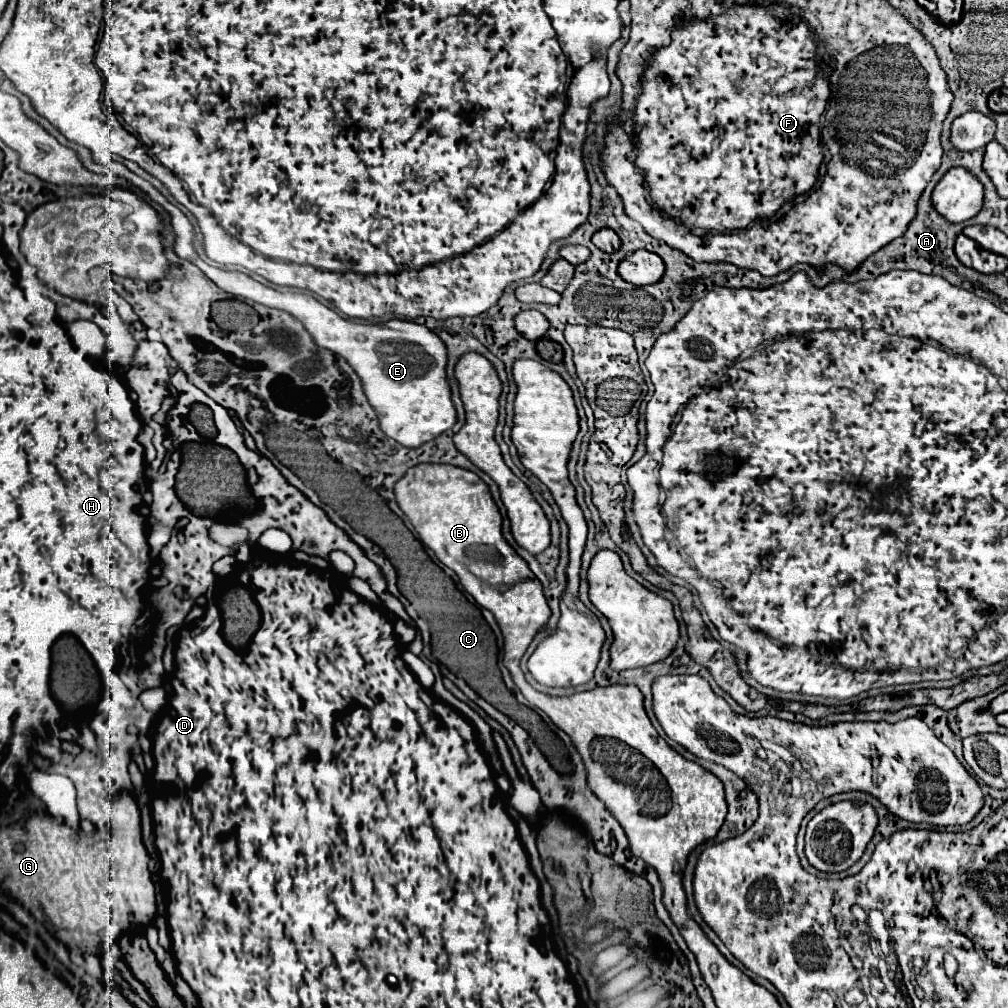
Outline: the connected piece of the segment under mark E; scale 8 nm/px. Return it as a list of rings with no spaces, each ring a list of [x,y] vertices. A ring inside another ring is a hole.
[[[290,304],[290,314],[304,322],[314,342],[348,360],[364,384],[364,394],[374,406],[384,434],[398,444],[418,448],[456,424],[456,408],[446,378],[446,344],[424,324],[394,318],[390,328],[382,324],[358,324],[344,320],[332,308]]]

